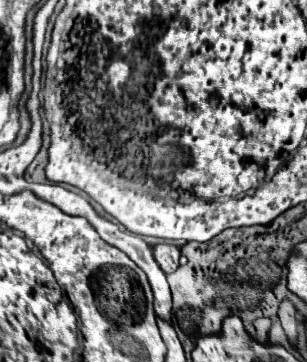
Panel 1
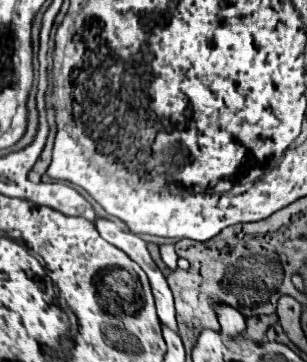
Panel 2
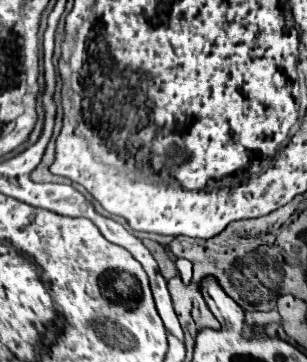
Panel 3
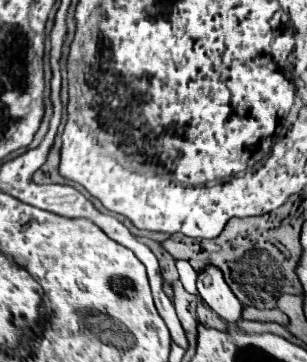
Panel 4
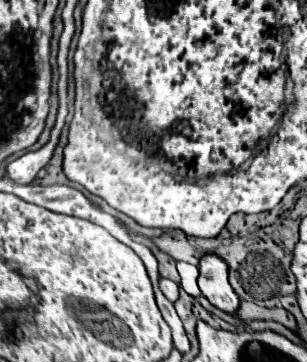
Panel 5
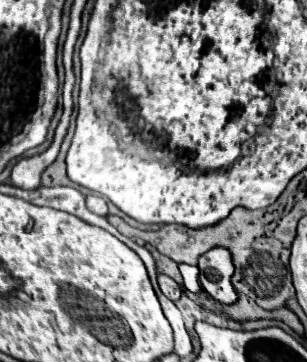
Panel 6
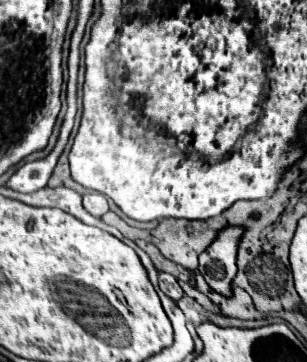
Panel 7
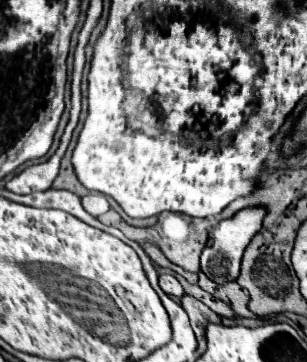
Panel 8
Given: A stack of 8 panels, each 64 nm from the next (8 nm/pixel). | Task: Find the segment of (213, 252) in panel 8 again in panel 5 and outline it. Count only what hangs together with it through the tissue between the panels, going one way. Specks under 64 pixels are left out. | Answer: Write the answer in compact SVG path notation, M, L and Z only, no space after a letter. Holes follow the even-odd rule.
M204 256L200 260L198 286L202 296L218 310L226 314L236 314L240 300L228 282L228 266L218 256Z

